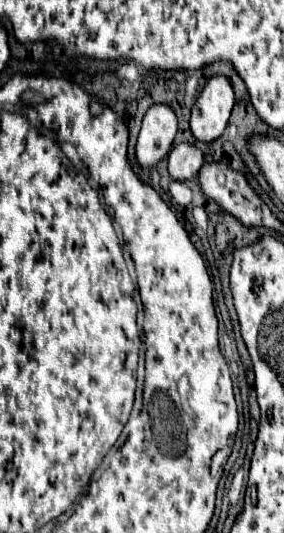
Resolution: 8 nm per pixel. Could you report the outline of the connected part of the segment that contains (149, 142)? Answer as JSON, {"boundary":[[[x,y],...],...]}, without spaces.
{"boundary":[[[153,105],[145,117],[139,131],[135,155],[137,163],[143,169],[157,167],[163,161],[177,135],[177,117],[169,105]]]}

